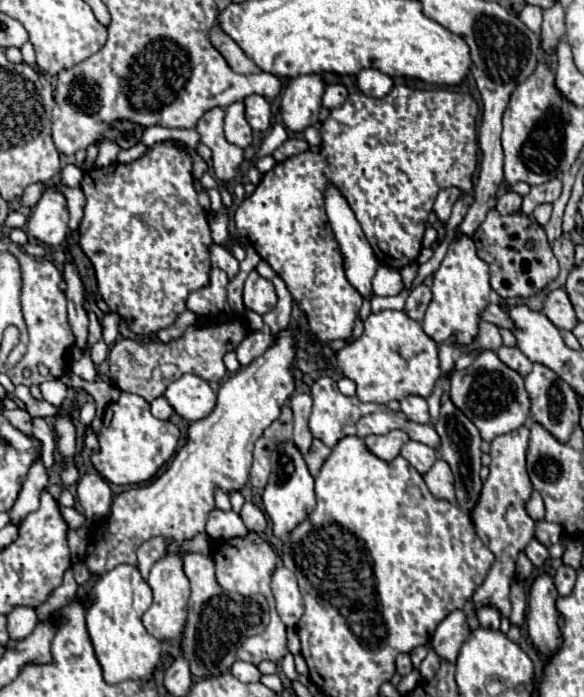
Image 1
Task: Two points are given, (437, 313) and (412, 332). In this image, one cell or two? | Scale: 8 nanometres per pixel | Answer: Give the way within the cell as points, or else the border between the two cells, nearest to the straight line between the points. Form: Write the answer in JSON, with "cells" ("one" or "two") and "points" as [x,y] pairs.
{"cells":"two","points":[[422,323],[422,328],[424,329],[424,332],[426,332],[428,336],[431,336],[432,340],[435,340],[438,343]]}

